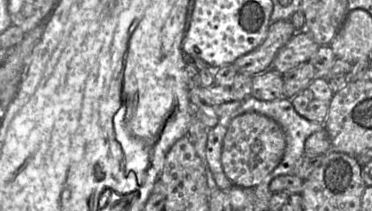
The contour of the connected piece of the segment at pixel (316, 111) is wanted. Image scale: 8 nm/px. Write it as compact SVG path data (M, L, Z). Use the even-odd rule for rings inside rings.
M317 76L305 89L294 96L291 102L300 116L324 124L333 95L329 80Z

